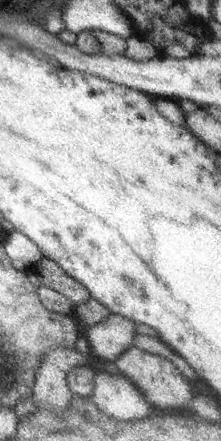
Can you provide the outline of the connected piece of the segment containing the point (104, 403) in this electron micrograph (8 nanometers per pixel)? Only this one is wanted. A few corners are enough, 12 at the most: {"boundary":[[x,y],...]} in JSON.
{"boundary":[[96,371],[92,402],[117,421],[154,408],[122,374]]}

